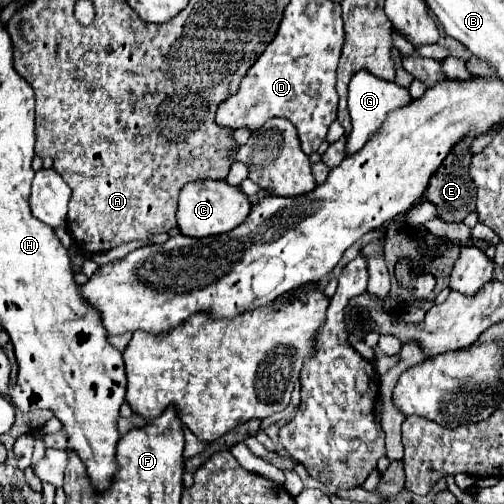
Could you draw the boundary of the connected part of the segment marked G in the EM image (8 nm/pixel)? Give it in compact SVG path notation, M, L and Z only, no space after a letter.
M361 71L359 75L353 75L351 83L349 83L349 113L351 113L351 123L353 123L353 131L347 137L347 151L355 153L359 151L367 139L379 131L381 123L385 121L385 117L397 109L403 107L405 103L411 101L409 89L403 89L395 83L387 83L383 79L377 79L375 75L369 75L367 71Z

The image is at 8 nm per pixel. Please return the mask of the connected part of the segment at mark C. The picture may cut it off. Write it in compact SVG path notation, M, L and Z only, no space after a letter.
M193 181L187 183L179 193L179 207L177 207L177 227L181 235L187 237L209 237L209 235L221 235L237 225L241 225L249 215L251 203L247 201L245 193L239 187L231 187L225 183L213 183L213 181Z

